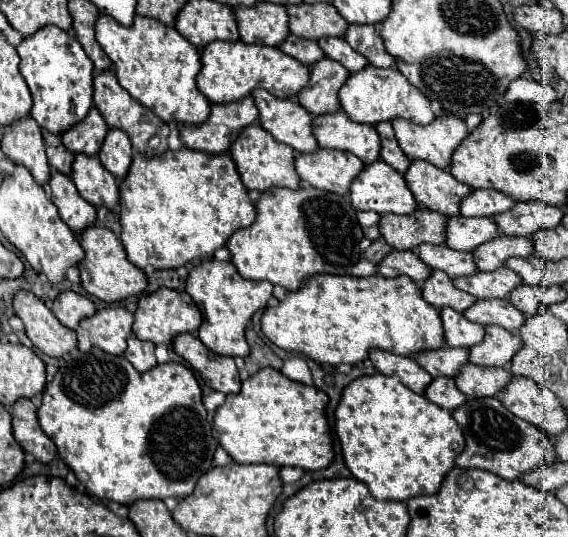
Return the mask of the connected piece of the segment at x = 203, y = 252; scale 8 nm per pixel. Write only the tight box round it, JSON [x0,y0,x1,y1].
[120,149,256,269]

